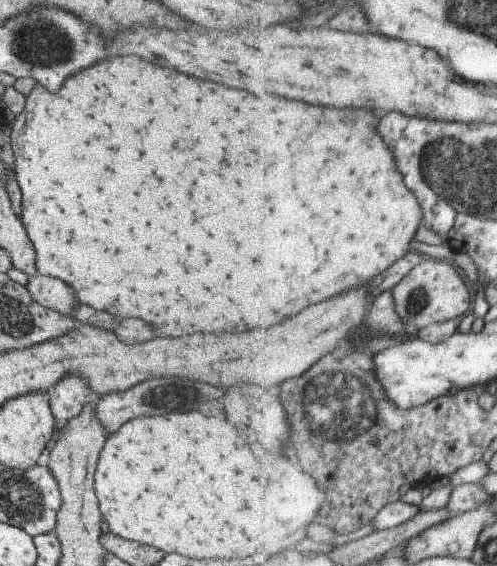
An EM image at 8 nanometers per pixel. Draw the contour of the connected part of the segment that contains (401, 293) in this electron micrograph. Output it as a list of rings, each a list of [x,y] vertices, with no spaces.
[[[424,257],[391,291],[396,312],[406,328],[426,328],[433,324],[445,323],[446,320],[466,314],[472,306],[472,294],[468,290],[468,284],[464,282],[462,274],[450,264],[450,259],[446,258]]]

